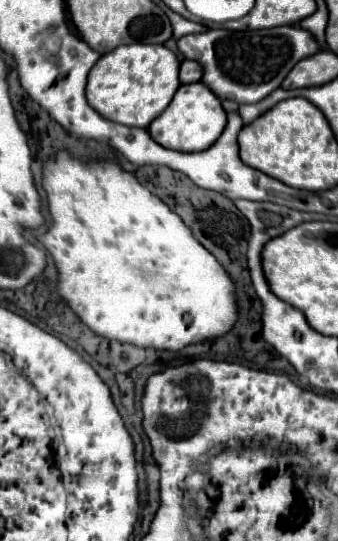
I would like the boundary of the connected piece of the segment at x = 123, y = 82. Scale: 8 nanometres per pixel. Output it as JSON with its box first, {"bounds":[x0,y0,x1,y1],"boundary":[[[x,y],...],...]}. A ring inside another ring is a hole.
{"bounds":[86,45,180,123],"boundary":[[[124,45],[106,53],[90,71],[86,85],[88,103],[106,119],[126,123],[152,123],[172,101],[180,87],[180,61],[164,45]]]}

